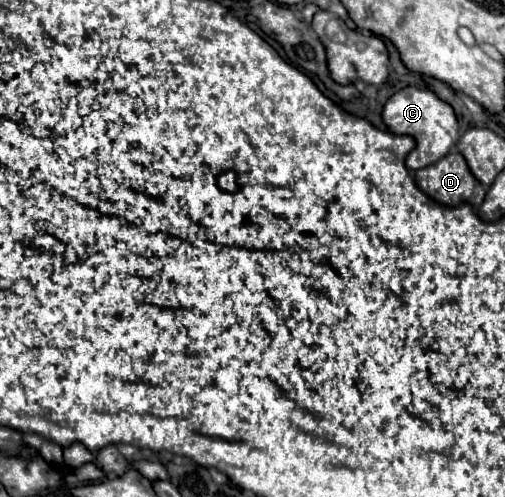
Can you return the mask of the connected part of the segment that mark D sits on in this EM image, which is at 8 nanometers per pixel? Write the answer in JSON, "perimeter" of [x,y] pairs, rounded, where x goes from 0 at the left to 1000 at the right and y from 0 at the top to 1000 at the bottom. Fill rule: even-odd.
{"perimeter":[[[905,304],[881,312],[857,332],[826,340],[822,364],[842,392],[889,416],[933,404],[941,380],[945,416],[956,408],[960,396],[960,372],[941,360],[941,352],[925,336],[921,316]]]}

